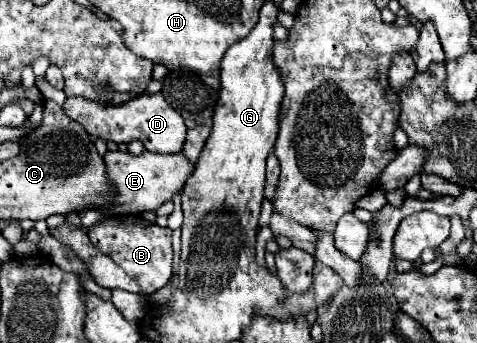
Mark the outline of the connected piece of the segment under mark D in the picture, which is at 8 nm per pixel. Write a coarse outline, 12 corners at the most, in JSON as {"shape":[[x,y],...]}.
{"shape":[[160,93],[122,105],[68,97],[62,107],[90,135],[136,139],[180,153],[184,119]]}

